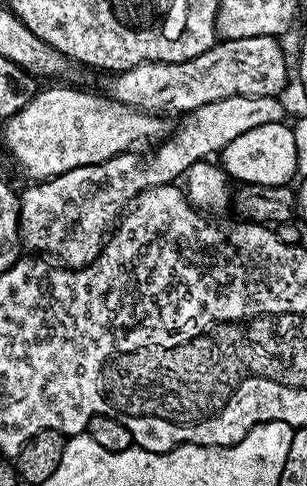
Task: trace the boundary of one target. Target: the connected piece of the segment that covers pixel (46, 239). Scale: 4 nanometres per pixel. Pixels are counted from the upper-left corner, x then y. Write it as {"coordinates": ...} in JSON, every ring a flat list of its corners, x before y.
{"coordinates":[[239,95,202,105,187,112,185,119,188,120,177,131,175,128,167,137,149,146,148,152,144,149,124,151,98,165,82,165,78,169,70,169,70,173,33,182,24,192,21,190,18,195,21,244,32,250,29,252,43,253,65,267,84,267,97,259,106,236,113,230,122,212,143,191,175,184,179,175,181,178,195,163,207,160,211,151,223,152,234,137,242,137,242,133,258,129,258,125,285,122,286,112,277,96]]}

